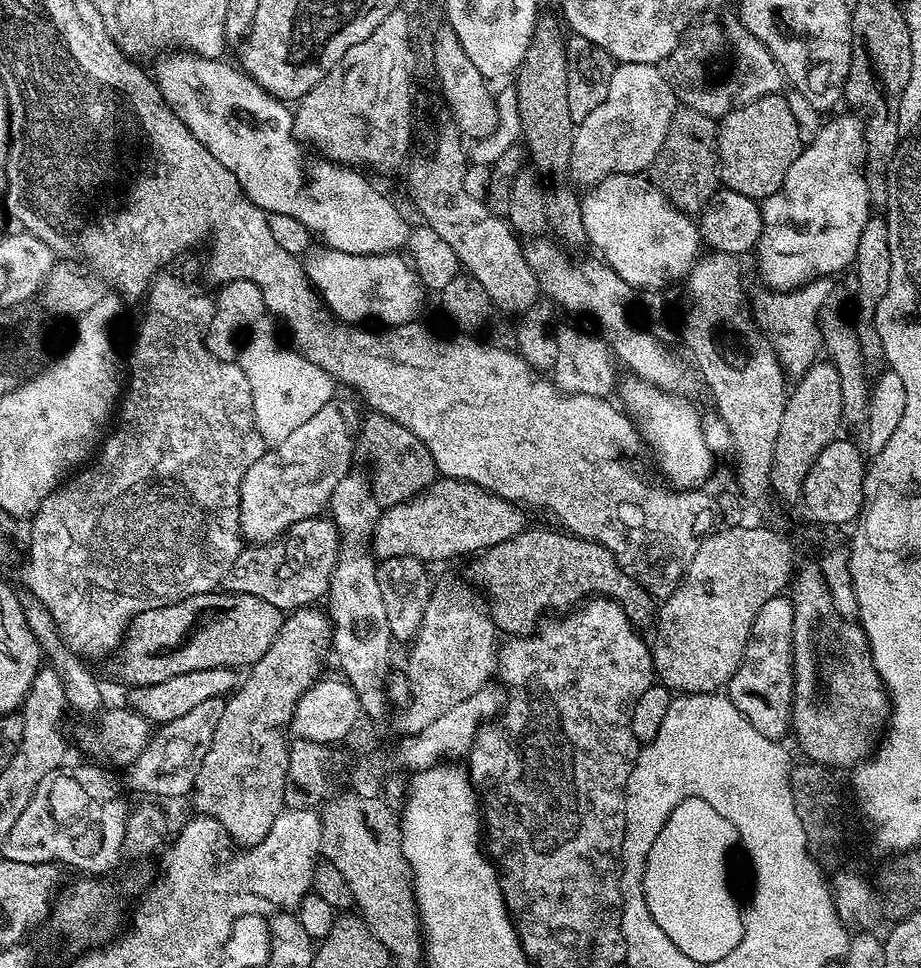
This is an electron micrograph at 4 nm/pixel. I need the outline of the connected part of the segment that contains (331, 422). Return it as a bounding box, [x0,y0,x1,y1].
[239,396,356,544]

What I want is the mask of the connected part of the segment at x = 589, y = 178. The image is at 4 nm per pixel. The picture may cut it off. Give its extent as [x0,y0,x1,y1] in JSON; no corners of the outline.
[569,63,678,186]

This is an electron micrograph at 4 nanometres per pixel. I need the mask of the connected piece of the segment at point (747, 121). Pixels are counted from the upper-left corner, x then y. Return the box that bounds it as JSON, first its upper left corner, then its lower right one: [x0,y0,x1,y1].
[716,92,804,202]

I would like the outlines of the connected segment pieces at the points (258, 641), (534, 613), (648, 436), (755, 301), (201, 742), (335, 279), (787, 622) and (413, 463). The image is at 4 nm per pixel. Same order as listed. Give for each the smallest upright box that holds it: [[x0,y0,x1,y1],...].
[[116,590,286,688],[471,526,658,637],[618,374,712,489],[749,277,835,377],[125,697,225,798],[304,249,424,327],[726,594,794,742],[358,412,437,508]]

